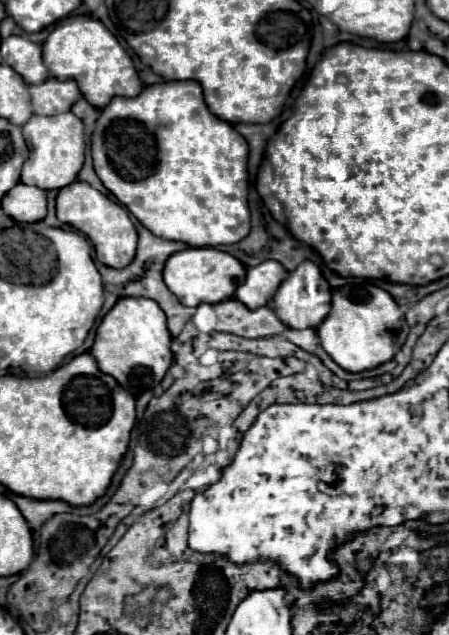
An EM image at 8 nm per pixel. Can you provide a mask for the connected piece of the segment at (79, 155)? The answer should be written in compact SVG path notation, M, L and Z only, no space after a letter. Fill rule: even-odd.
M73 112L57 116L31 116L23 126L23 136L29 148L29 158L23 164L21 182L43 190L59 190L77 180L85 162L85 136L83 122Z

